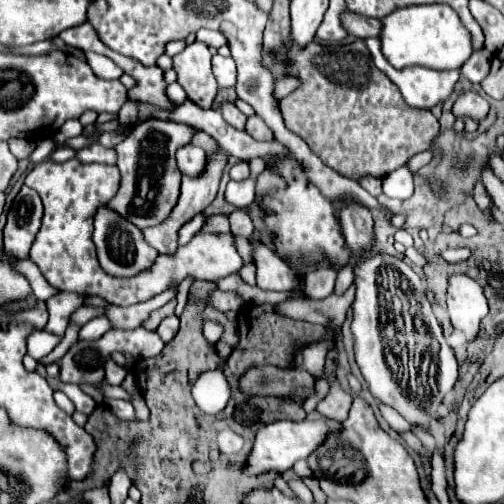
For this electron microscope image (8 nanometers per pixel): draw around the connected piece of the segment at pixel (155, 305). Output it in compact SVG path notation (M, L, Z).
M166 290L166 294L158 294L158 298L154 298L152 302L144 302L144 304L136 304L130 308L116 308L116 306L106 306L104 308L104 316L112 322L114 328L124 328L124 330L134 330L140 328L142 322L148 320L150 312L162 308L168 300L172 300L176 296L176 290Z

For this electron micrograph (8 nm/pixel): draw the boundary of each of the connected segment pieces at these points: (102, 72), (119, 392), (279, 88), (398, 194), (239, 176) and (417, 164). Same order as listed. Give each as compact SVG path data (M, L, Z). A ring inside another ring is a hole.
M84 52L92 72L100 78L120 78L124 72L122 68L118 68L110 58L106 56L100 56L100 54L94 54L94 52Z
M104 383L101 391L105 397L118 398L130 401L130 394L128 394L121 386L110 386Z
M278 78L276 80L276 88L274 88L274 92L276 92L276 98L278 100L282 100L284 96L288 96L294 88L296 88L296 84L298 84L298 78Z
M408 162L402 164L400 168L396 168L394 172L384 176L384 194L390 198L400 198L406 200L412 196L414 192L414 184L412 184L412 172L408 168Z
M248 162L234 164L230 168L230 178L232 180L246 180L246 178L250 178L250 166L248 166Z
M424 150L424 152L420 152L420 154L410 158L410 168L412 168L412 172L418 172L420 168L428 166L432 160L434 160L434 152L432 150Z

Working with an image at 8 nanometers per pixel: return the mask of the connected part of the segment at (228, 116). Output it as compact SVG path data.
M224 102L222 106L220 106L220 112L222 112L222 116L224 116L224 120L228 122L228 124L232 124L234 128L238 128L238 130L244 130L246 128L246 116L234 106L234 102Z

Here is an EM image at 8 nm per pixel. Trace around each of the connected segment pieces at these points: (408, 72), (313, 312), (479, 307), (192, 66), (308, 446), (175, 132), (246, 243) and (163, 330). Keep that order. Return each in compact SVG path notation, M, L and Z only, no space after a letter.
M366 38L364 42L374 58L374 64L398 86L402 98L412 108L432 108L440 100L446 100L460 78L458 70L436 72L422 66L396 70L384 58L380 50L380 38Z
M355 283L342 294L330 294L324 300L312 300L312 298L296 298L296 300L286 300L276 304L278 312L294 318L294 320L306 320L314 324L322 324L330 330L338 330L346 318L348 308L354 302L354 292L356 292Z
M452 274L446 302L452 326L464 334L466 342L474 342L480 332L480 322L488 314L488 302L480 284L466 274Z
M192 42L180 54L174 56L174 70L178 74L176 82L186 90L190 102L202 110L212 108L218 94L218 84L210 68L210 50L202 42Z
M314 418L314 420L302 420L302 422L294 422L294 420L278 420L274 424L262 426L258 430L254 448L248 456L248 474L262 474L268 470L278 470L278 472L286 472L294 466L294 462L298 460L306 460L314 450L318 450L326 438L330 434L338 434L342 430L340 422L334 422L330 418Z
M150 120L138 124L132 134L116 146L118 168L122 172L122 182L118 194L110 200L112 210L124 214L138 228L150 228L162 224L180 196L180 170L176 166L176 148L188 144L198 128L190 124Z
M258 230L252 232L252 238L244 238L244 236L234 236L234 248L238 250L238 254L242 256L244 264L254 264L254 250L256 244L262 244L262 236Z
M170 316L170 318L164 318L158 326L158 334L164 342L168 342L172 336L176 336L176 330L178 330L178 318L176 316Z

